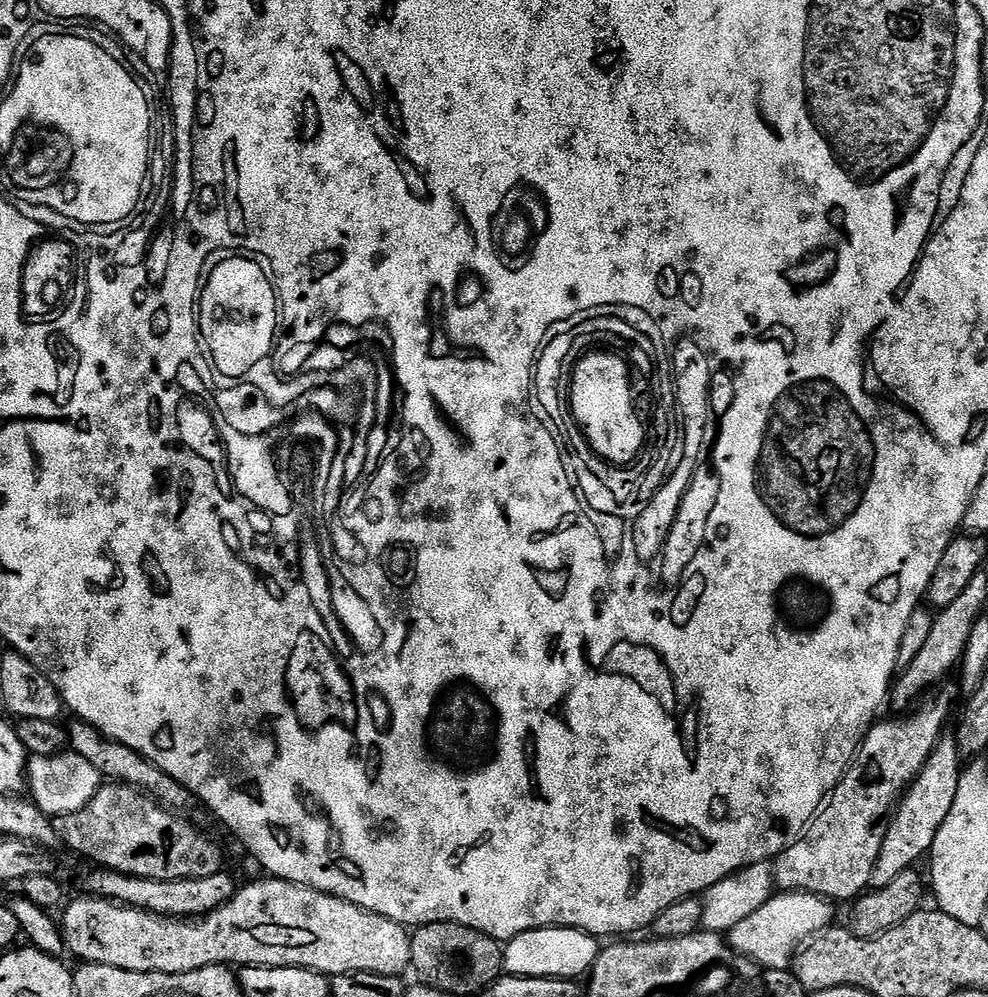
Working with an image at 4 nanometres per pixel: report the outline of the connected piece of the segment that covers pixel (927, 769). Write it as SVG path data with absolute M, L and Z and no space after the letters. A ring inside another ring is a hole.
M945 734L934 746L930 758L926 758L926 766L922 766L916 781L909 786L900 800L896 815L892 817L890 826L886 830L886 838L882 838L882 850L878 850L878 862L874 866L872 875L872 888L886 886L907 868L916 868L919 860L923 856L925 859L931 853L934 838L938 838L938 830L942 822L946 822L946 814L950 814L954 806L961 775L962 757L958 742L955 735Z

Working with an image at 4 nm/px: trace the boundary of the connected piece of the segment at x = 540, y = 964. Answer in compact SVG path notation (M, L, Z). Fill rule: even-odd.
M535 928L507 941L503 950L504 972L509 976L557 976L570 980L591 972L592 964L600 957L602 944L580 928Z

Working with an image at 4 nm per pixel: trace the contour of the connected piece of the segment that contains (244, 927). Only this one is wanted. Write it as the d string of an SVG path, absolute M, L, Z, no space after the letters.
M263 878L253 884L237 887L236 892L218 910L207 912L205 916L195 918L181 918L178 916L159 916L153 912L147 912L141 908L129 908L126 904L118 904L115 900L106 900L91 894L84 894L81 900L69 903L63 909L64 922L62 920L62 933L64 946L69 953L77 956L77 961L86 964L105 964L131 972L157 972L158 974L190 974L194 970L202 970L206 966L223 964L225 966L259 966L262 968L309 968L315 972L322 972L331 978L338 974L350 974L354 970L370 970L370 974L394 974L398 977L409 971L412 963L412 938L409 929L405 925L394 922L385 916L374 914L365 908L354 906L337 896L331 896L325 892L319 892L313 888L307 888L301 884L295 884L289 880L277 880L275 878Z

